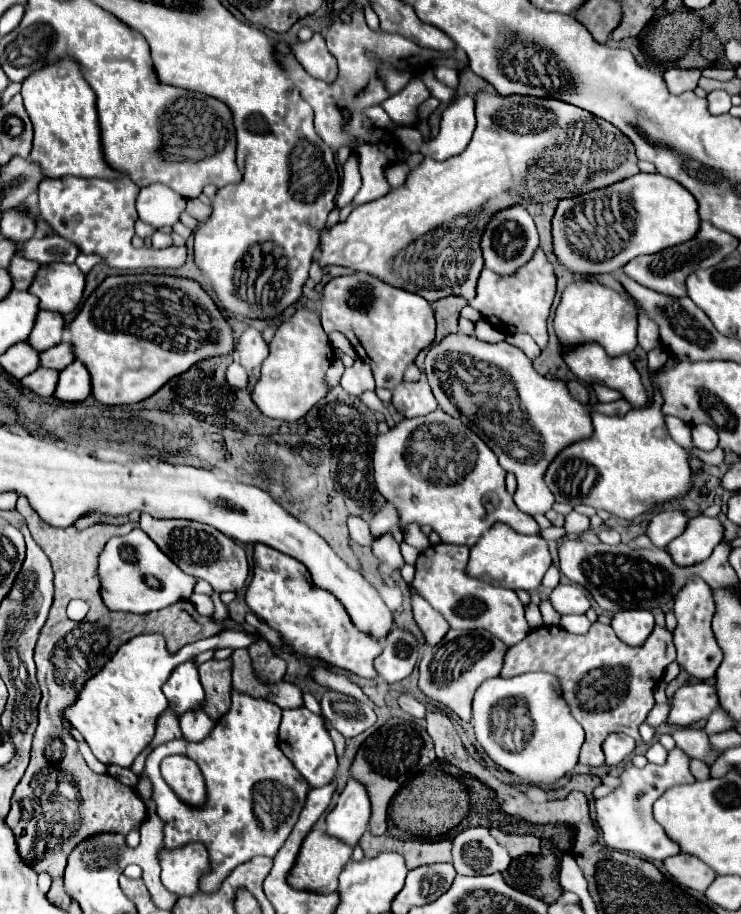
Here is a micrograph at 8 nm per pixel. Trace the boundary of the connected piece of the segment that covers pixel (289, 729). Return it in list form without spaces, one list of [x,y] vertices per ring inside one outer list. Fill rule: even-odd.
[[[305,706],[295,710],[283,710],[281,726],[279,726],[279,748],[293,762],[299,774],[307,780],[307,784],[323,786],[335,778],[337,772],[337,756],[333,750],[333,742],[325,730],[325,722],[321,716],[309,712]]]

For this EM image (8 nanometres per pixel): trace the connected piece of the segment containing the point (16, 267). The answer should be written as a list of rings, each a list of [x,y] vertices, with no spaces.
[[[13,256],[11,258],[11,264],[7,268],[11,280],[13,280],[13,288],[15,290],[27,290],[35,272],[37,272],[39,264],[37,262],[31,262],[31,260],[25,260],[25,258],[19,258],[19,256]]]

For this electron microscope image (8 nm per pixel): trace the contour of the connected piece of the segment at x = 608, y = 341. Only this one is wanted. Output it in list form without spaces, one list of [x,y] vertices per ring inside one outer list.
[[[573,282],[561,294],[561,302],[553,318],[553,332],[557,336],[561,356],[571,348],[595,342],[605,348],[609,358],[617,358],[621,354],[629,354],[637,346],[637,312],[631,302],[607,286]]]

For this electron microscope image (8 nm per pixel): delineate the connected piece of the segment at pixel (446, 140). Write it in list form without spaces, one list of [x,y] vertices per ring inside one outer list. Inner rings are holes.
[[[457,96],[449,104],[449,108],[443,112],[441,130],[435,138],[425,140],[423,134],[417,128],[397,128],[393,134],[395,134],[395,138],[399,138],[401,146],[407,148],[409,152],[419,152],[419,154],[439,162],[439,160],[447,160],[447,158],[455,156],[455,154],[461,154],[469,146],[473,132],[475,132],[475,100],[469,98],[469,96]]]

